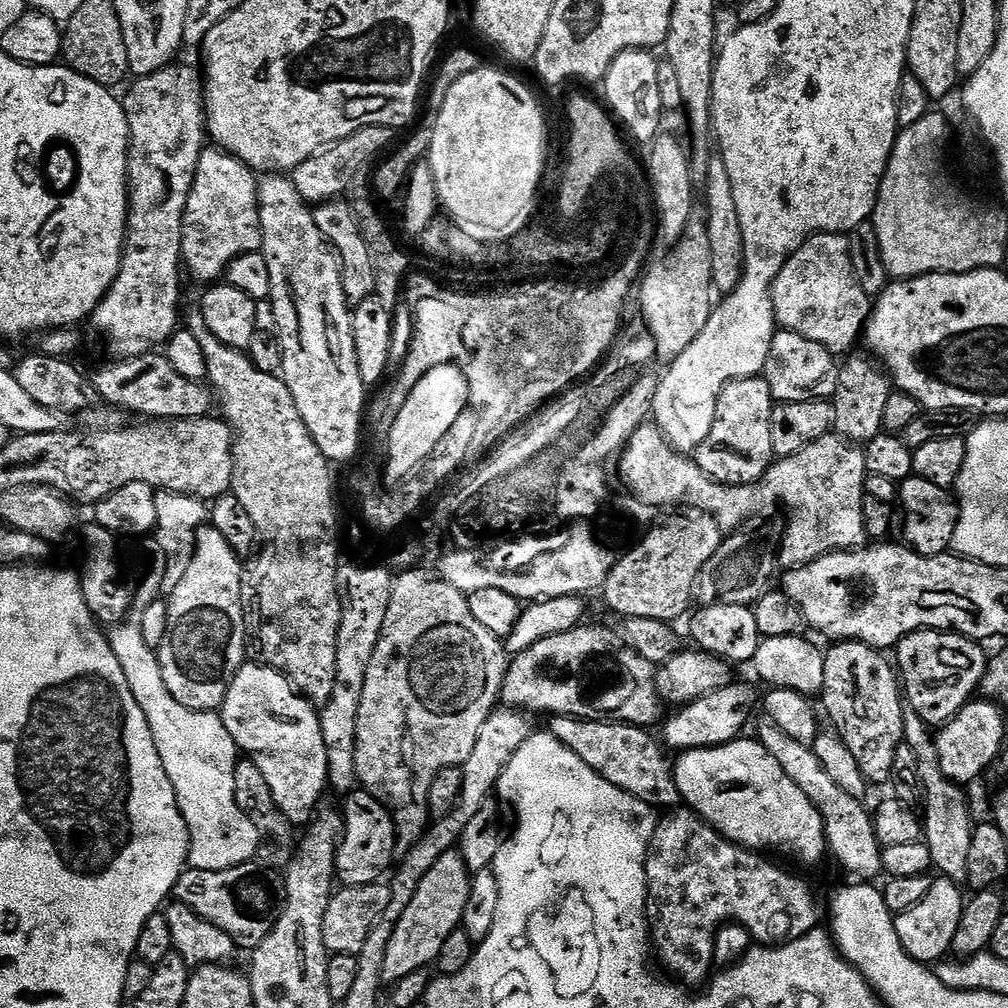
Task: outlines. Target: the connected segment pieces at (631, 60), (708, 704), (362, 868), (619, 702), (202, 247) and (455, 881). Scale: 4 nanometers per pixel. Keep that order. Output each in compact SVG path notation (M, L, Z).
M630 48L618 54L602 81L611 115L621 125L624 123L628 127L629 137L632 135L636 140L648 140L647 142L655 141L661 131L660 119L665 119L666 116L662 97L658 94L658 60L652 55L651 51L638 48Z
M730 683L722 690L700 696L692 704L685 704L679 710L673 711L676 713L669 720L667 717L662 724L663 743L669 749L676 748L675 750L712 748L716 744L728 744L743 733L740 731L743 730L755 704L757 707L758 696L756 700L756 692L750 685Z
M357 790L347 793L345 800L348 801L342 804L344 834L340 837L340 848L336 852L336 879L346 888L375 884L397 859L396 824L388 807L368 792Z
M585 623L579 628L571 628L562 634L554 634L550 638L542 638L542 642L534 642L534 646L530 646L522 654L511 657L508 665L508 673L504 679L504 690L502 700L507 707L517 710L527 710L532 712L548 712L552 716L576 716L580 720L607 720L614 724L634 724L638 728L648 728L652 724L659 725L662 720L660 716L660 704L662 705L662 697L658 687L658 668L657 665L651 664L634 651L622 639L619 631L611 632L608 628L599 628L596 624Z
M215 146L205 147L204 152L198 158L198 170L184 211L180 255L187 271L189 268L194 279L201 280L204 286L208 286L219 281L227 273L228 264L234 262L234 258L242 254L259 252L263 247L257 173L245 166L238 158L231 156L230 153Z
M459 851L442 854L442 858L434 862L430 874L422 878L414 899L410 901L410 906L406 906L406 914L402 915L393 937L390 938L383 972L385 985L394 986L402 978L406 978L406 974L414 974L414 970L435 965L442 950L442 942L450 938L455 928L461 927L471 885L472 876Z

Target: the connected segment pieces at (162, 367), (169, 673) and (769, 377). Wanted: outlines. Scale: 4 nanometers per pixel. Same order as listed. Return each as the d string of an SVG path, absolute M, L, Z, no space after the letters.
M149 354L108 363L112 364L90 376L94 390L105 405L113 404L116 408L125 408L140 416L153 416L152 420L156 422L198 420L207 417L211 413L208 411L214 408L213 389L199 380L182 378L182 374L170 366L167 355Z
M203 526L196 531L196 546L186 574L167 597L168 637L158 650L162 682L166 682L166 690L170 690L170 694L190 710L211 712L219 709L230 690L230 682L234 682L236 671L246 663L246 653L250 648L242 606L242 582L246 568L240 564L243 564L241 557L237 556L230 542L226 542L216 528Z
M783 330L777 331L776 337L770 342L770 354L766 358L763 370L764 381L770 386L773 401L785 404L786 402L810 402L811 400L831 400L838 386L840 364L826 346L818 346L818 342L810 342L810 338L802 338L802 334L794 334Z

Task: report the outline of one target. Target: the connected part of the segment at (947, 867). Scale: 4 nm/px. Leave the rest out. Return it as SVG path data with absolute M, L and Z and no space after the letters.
M912 708L904 709L904 739L914 750L922 785L922 840L928 845L933 869L941 877L957 882L967 881L966 858L970 855L970 838L974 827L972 808L961 785L947 780L940 765L940 755L930 726Z

